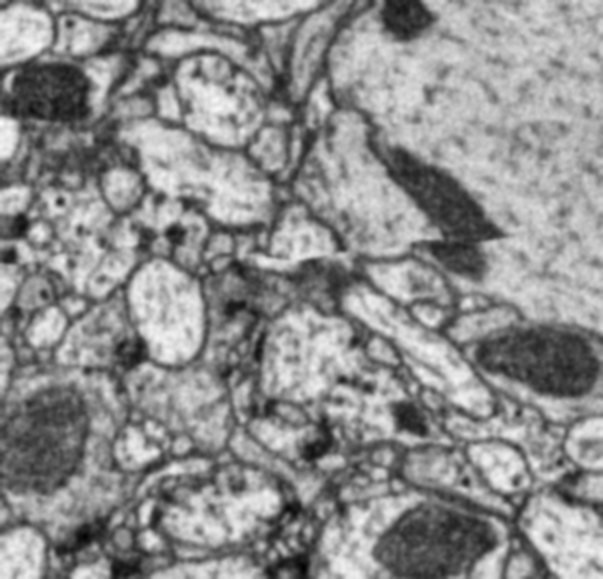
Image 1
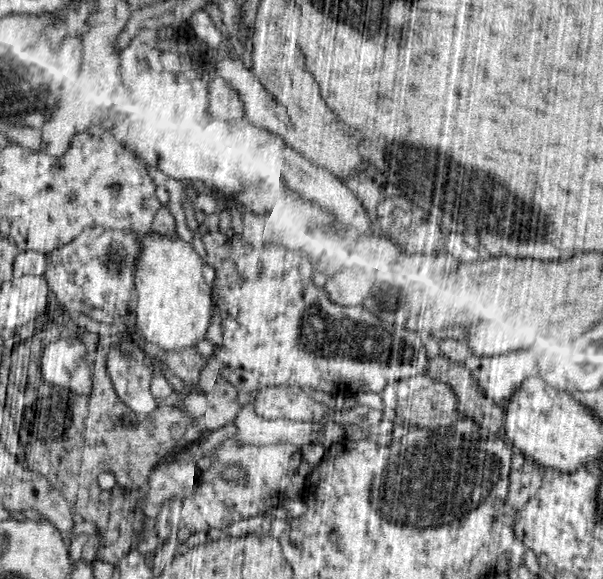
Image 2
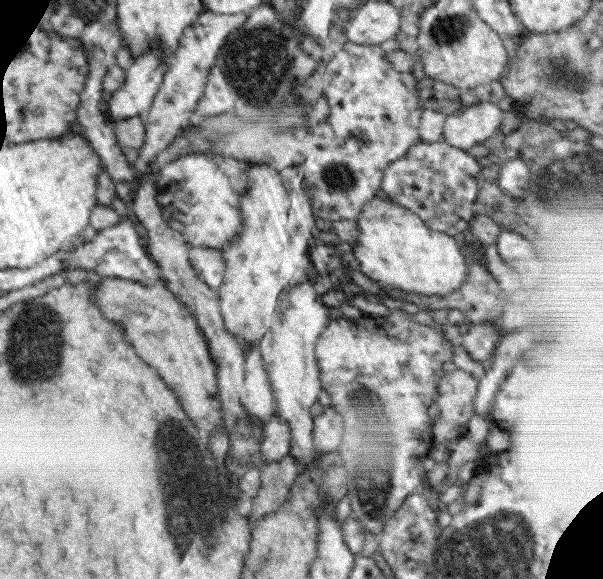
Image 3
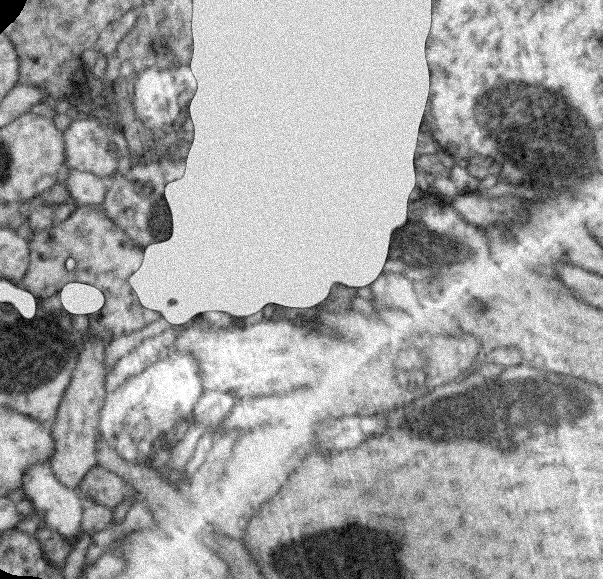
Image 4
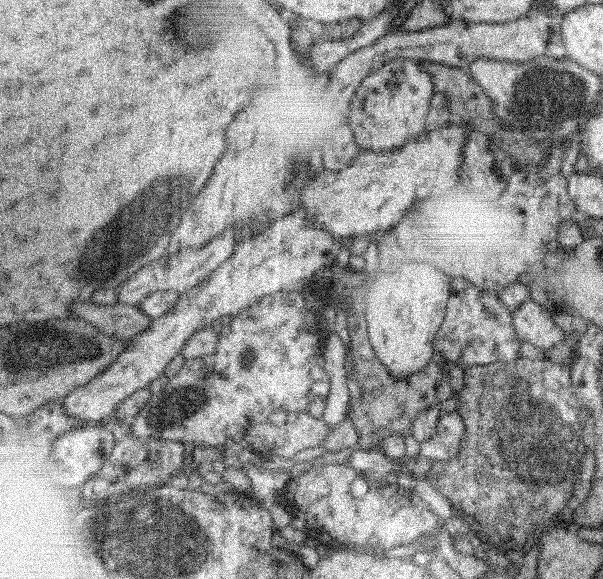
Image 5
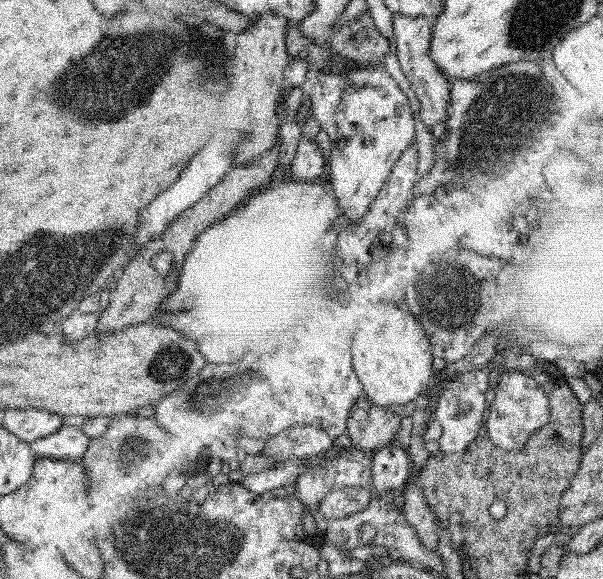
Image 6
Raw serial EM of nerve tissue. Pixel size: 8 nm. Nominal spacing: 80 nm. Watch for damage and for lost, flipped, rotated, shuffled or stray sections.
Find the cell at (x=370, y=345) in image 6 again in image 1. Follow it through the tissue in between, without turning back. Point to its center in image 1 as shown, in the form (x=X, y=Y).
(x=164, y=306)

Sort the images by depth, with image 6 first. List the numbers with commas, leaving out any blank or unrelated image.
6, 4, 2, 3, 5, 1

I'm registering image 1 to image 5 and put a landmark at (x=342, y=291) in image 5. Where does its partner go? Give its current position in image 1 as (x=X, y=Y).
(x=236, y=296)

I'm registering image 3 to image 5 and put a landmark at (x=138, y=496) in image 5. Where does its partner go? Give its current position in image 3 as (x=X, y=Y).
(x=435, y=562)

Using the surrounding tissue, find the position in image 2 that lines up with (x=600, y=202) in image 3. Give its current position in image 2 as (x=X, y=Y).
(x=58, y=448)

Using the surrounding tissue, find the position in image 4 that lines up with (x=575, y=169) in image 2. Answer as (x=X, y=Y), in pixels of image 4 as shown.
(x=570, y=468)

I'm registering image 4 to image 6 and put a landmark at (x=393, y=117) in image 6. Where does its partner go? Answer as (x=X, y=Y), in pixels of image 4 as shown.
(x=127, y=408)

